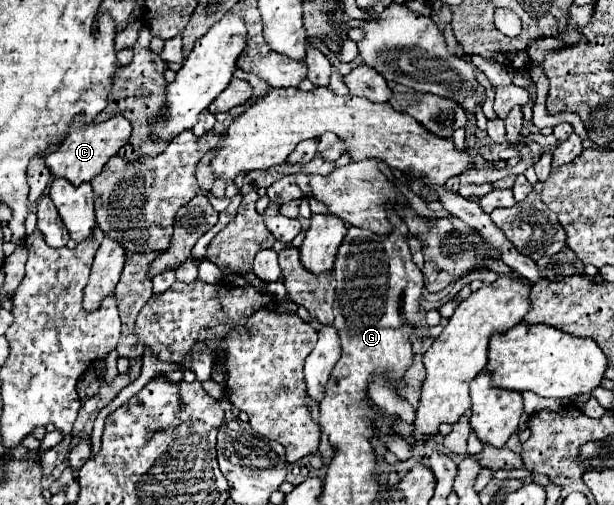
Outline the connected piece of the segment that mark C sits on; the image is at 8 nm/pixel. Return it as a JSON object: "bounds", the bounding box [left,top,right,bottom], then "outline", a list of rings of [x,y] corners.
{"bounds":[45,117,131,185],"outline":[[[77,117],[75,125],[71,125],[65,141],[59,145],[59,149],[55,149],[53,153],[49,153],[45,157],[45,167],[49,169],[49,173],[53,175],[53,179],[63,177],[67,179],[71,185],[81,185],[81,183],[89,183],[93,177],[97,177],[105,163],[119,153],[121,147],[125,147],[125,143],[131,137],[131,123],[125,117],[111,117],[109,121],[103,123],[91,123],[85,125],[81,121],[81,117]]]}

